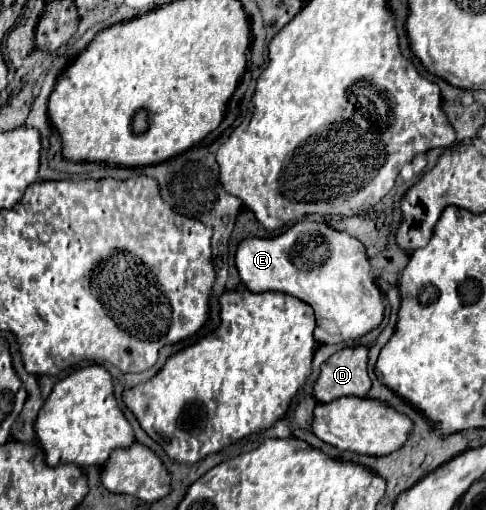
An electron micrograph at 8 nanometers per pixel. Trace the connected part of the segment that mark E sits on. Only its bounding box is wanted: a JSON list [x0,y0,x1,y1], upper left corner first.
[236,220,384,344]

